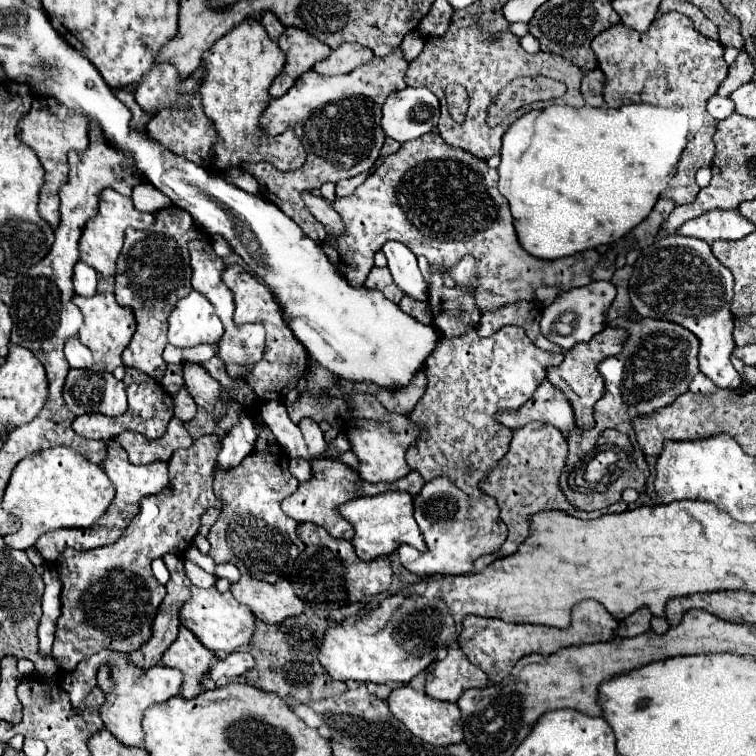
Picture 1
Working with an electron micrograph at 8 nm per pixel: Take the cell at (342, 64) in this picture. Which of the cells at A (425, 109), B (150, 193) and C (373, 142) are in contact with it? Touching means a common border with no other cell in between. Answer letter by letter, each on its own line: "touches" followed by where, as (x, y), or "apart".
A: apart
B: apart
C: touches (341, 74)

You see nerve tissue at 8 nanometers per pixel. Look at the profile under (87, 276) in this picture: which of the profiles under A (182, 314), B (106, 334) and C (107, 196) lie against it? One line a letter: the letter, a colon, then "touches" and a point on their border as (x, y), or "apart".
A: apart
B: touches (85, 296)
C: touches (90, 266)

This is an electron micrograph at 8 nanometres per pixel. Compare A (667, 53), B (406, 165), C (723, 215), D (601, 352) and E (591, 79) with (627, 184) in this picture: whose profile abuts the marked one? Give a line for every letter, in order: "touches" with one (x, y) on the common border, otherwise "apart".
A: touches (684, 124)
B: touches (516, 233)
C: apart
D: apart
E: touches (593, 106)

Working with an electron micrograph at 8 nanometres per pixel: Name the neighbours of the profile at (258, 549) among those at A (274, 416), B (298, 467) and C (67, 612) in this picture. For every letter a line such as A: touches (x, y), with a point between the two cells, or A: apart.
A: touches (285, 452)
B: touches (291, 471)
C: touches (214, 491)

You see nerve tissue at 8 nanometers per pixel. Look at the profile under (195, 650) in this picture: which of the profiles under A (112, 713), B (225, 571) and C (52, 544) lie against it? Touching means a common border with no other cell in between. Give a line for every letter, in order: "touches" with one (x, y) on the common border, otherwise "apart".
A: touches (178, 670)
B: apart
C: apart

